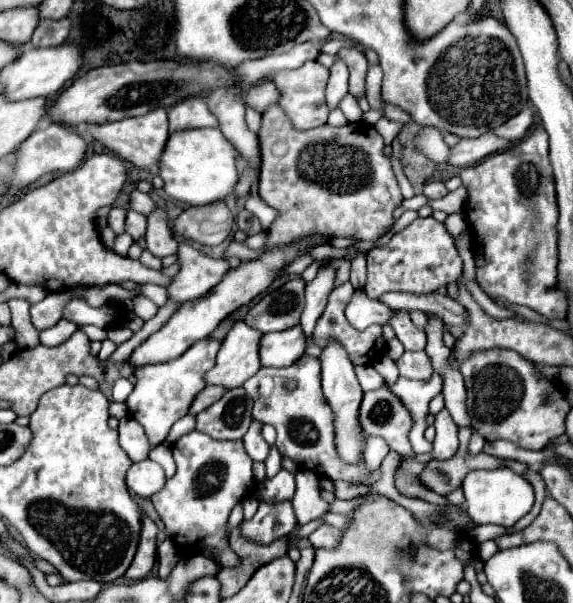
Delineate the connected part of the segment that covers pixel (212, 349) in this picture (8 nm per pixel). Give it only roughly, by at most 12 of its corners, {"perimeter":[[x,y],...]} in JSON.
{"perimeter":[[218,340],[136,368],[126,400],[152,446],[206,388]]}

